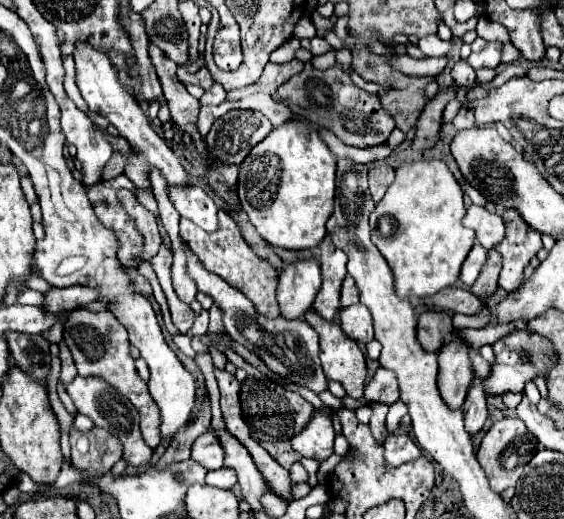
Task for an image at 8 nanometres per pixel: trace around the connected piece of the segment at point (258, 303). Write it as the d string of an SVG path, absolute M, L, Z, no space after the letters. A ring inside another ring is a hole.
M220 211L220 231L216 231L216 235L208 235L204 229L192 225L188 219L180 219L180 237L192 247L192 251L196 251L198 259L204 261L204 267L208 271L220 275L228 285L232 285L234 289L242 291L248 299L252 299L260 315L266 317L280 315L280 307L276 301L278 271L266 259L260 259L260 255L256 255L250 249L250 245L242 239L236 221L228 213Z

